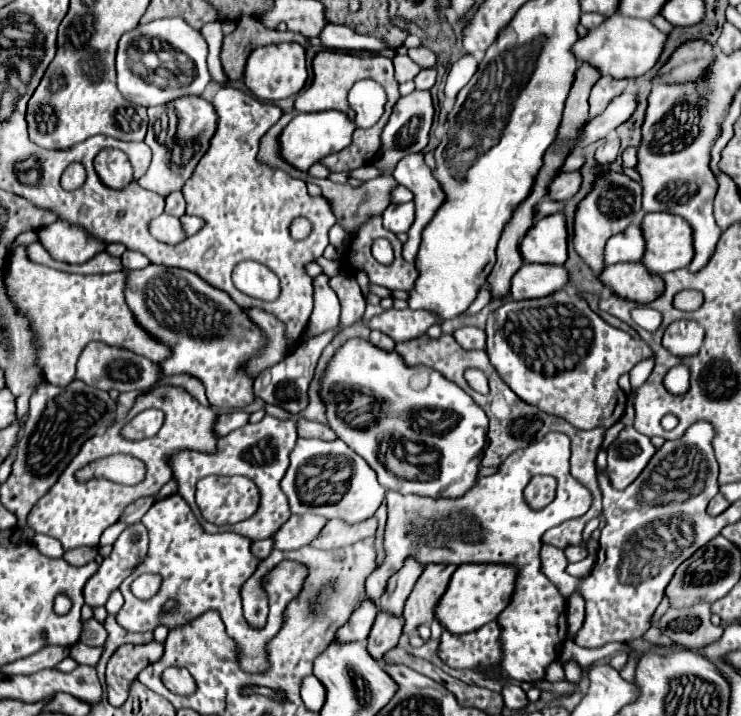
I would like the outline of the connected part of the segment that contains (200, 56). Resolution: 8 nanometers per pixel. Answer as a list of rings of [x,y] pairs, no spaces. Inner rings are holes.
[[[162,18],[138,26],[120,38],[116,54],[118,90],[120,94],[140,106],[162,106],[182,96],[200,96],[212,80],[206,66],[208,46],[198,30],[190,28],[182,18]],[[140,36],[146,38],[146,50],[140,48]],[[150,52],[156,54],[150,60]]]

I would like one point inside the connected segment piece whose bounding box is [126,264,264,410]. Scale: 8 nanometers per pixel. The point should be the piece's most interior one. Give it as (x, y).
(210, 335)

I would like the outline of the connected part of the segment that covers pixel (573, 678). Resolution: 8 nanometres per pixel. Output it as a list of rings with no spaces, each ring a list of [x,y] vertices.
[[[567,662],[564,665],[566,679],[569,683],[576,685],[583,677],[583,669],[575,662]]]

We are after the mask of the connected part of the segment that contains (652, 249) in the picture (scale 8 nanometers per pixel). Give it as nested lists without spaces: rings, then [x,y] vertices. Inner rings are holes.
[[[666,212],[646,214],[644,220],[642,220],[642,236],[646,238],[646,250],[644,250],[644,256],[642,256],[642,264],[652,274],[666,274],[666,272],[684,268],[684,266],[690,264],[690,260],[694,256],[692,228],[680,216],[666,214]]]

